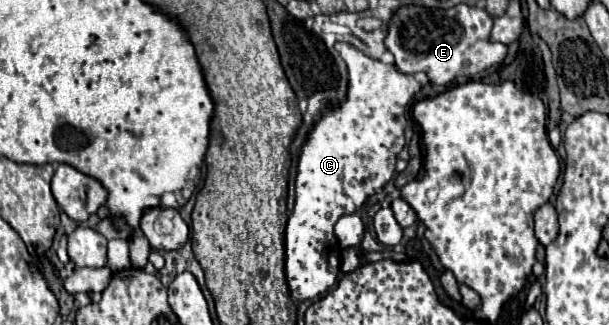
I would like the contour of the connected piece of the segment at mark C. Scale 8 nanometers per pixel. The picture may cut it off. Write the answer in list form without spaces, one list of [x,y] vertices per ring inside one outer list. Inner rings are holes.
[[[337,43],[335,49],[343,57],[343,61],[347,61],[349,95],[347,101],[341,103],[337,109],[327,109],[323,113],[323,119],[315,123],[313,133],[301,151],[295,187],[295,209],[289,215],[285,229],[285,275],[291,297],[297,303],[313,299],[329,291],[329,287],[337,283],[337,275],[341,269],[341,245],[333,235],[333,227],[343,215],[353,213],[357,207],[361,207],[367,197],[379,191],[393,177],[397,155],[405,145],[403,131],[407,125],[407,111],[411,109],[415,95],[427,83],[425,73],[399,73],[393,65],[371,59],[347,43]]]

